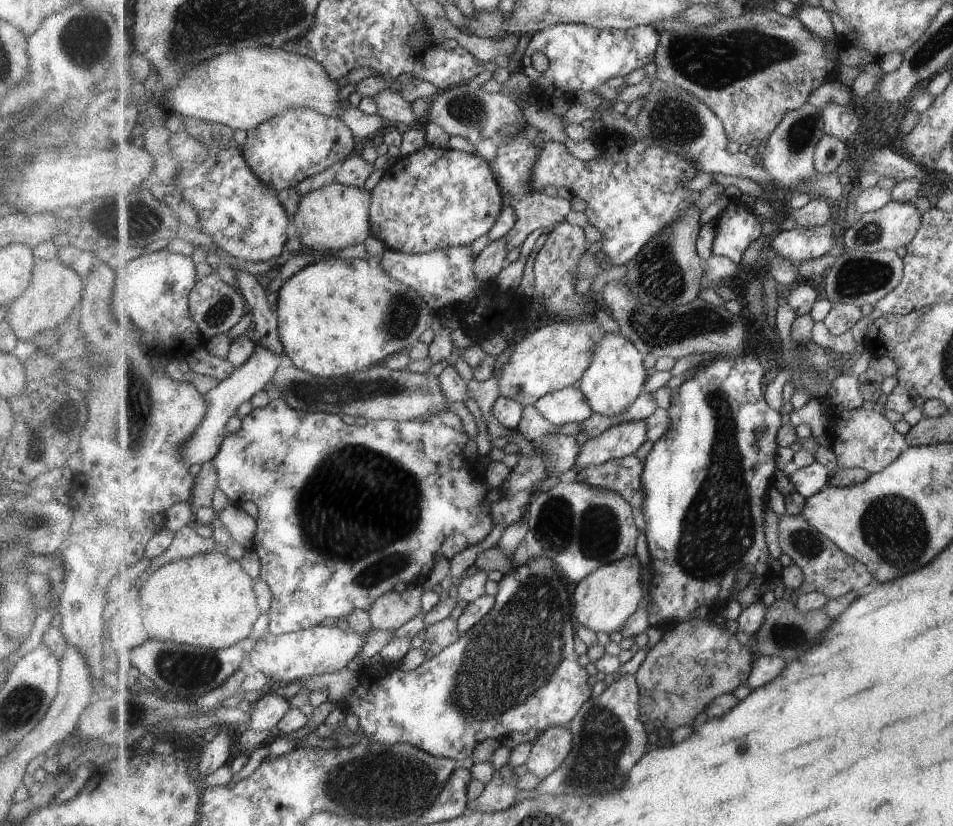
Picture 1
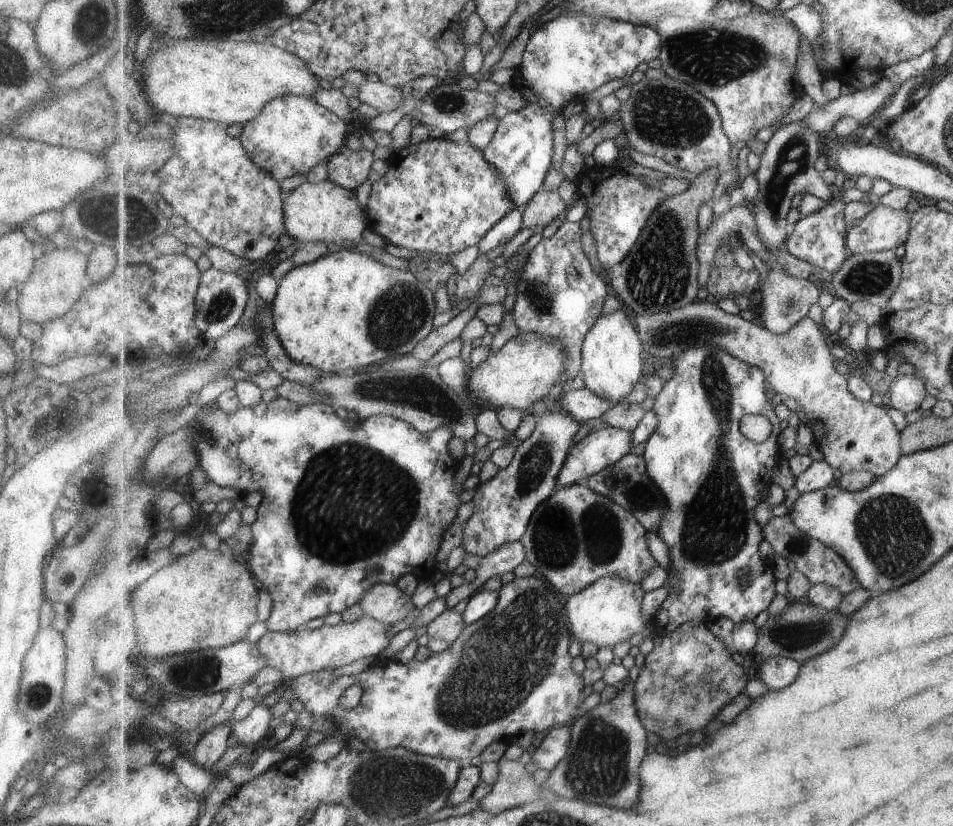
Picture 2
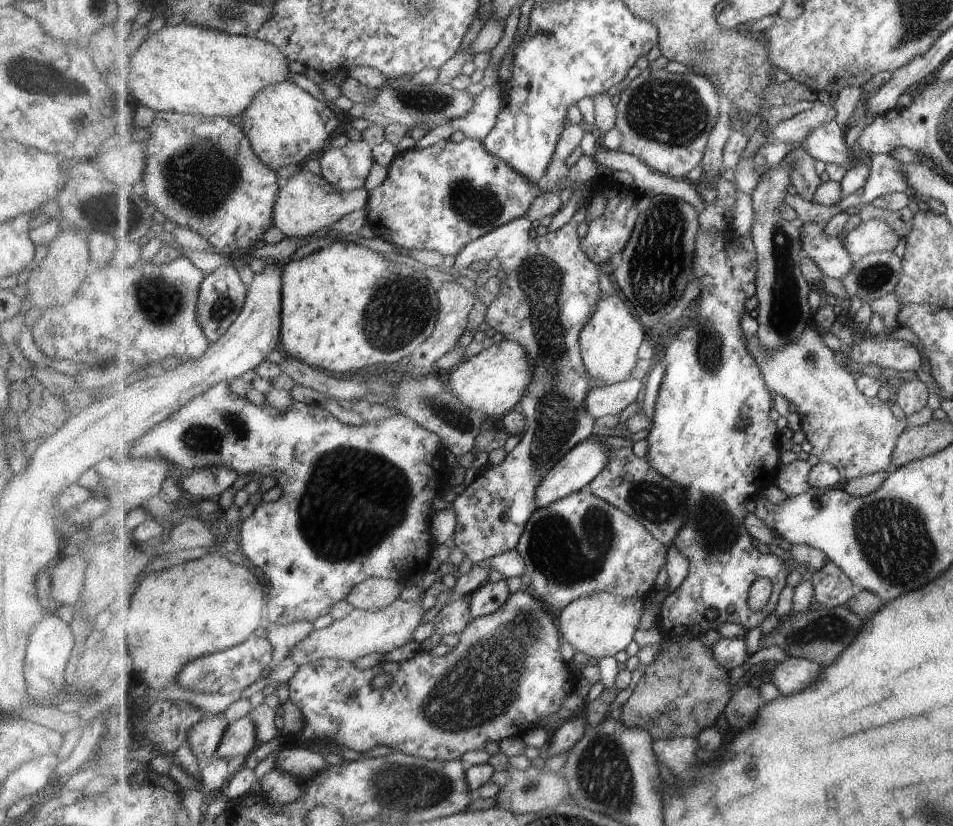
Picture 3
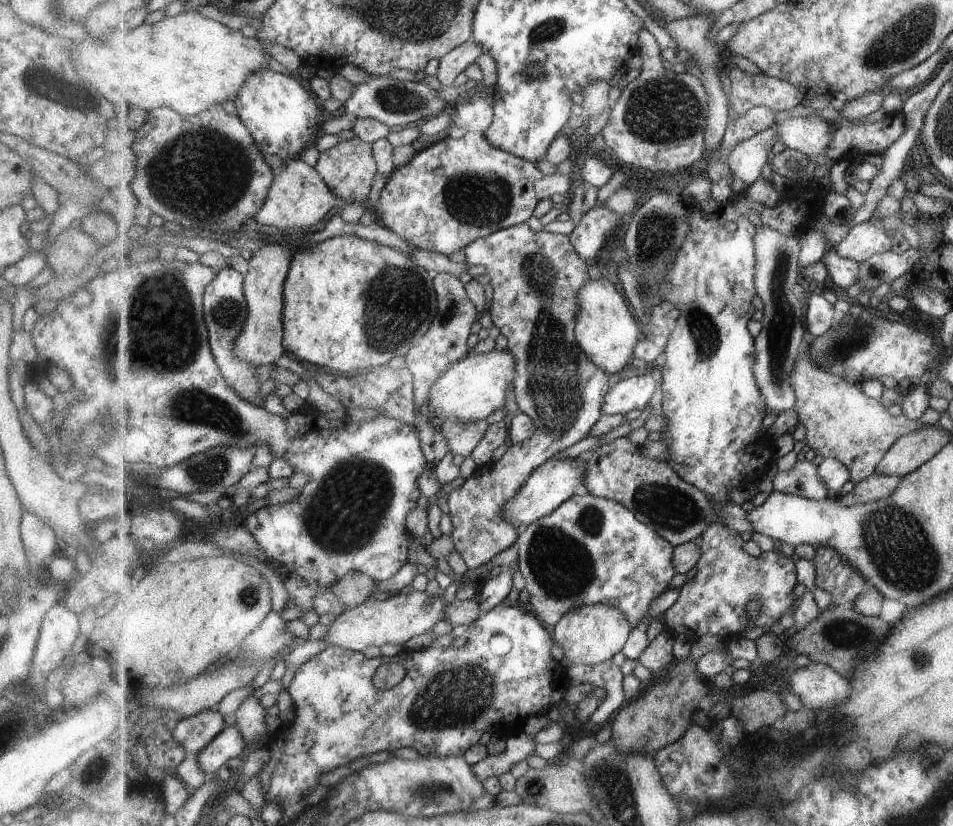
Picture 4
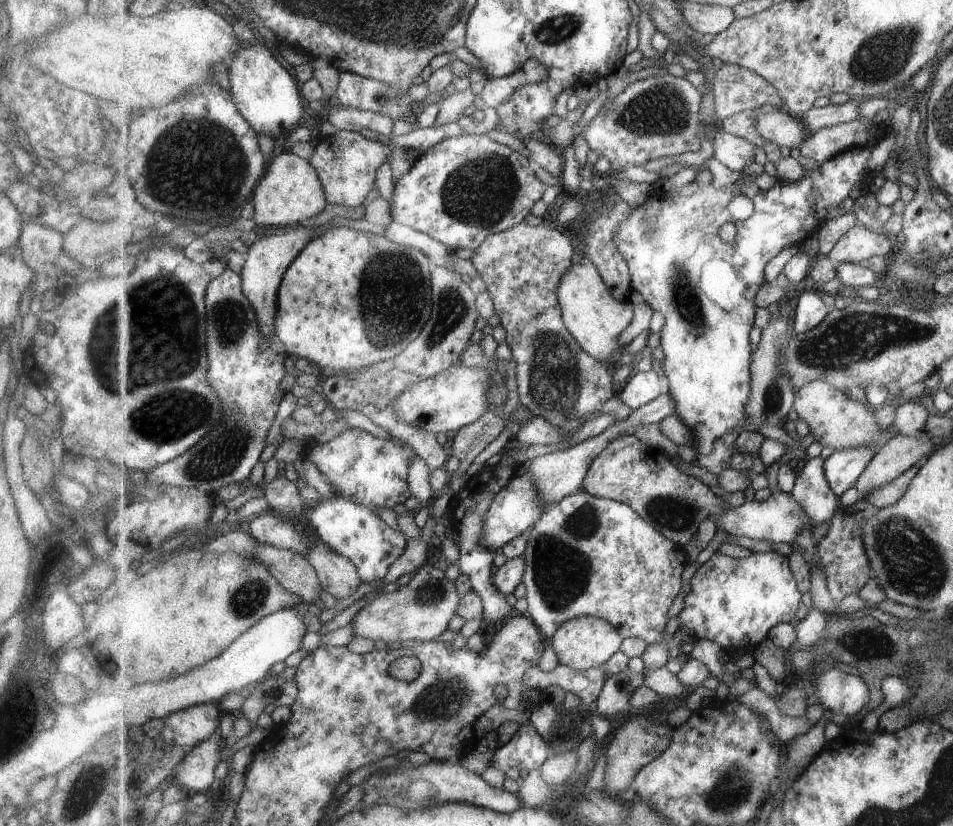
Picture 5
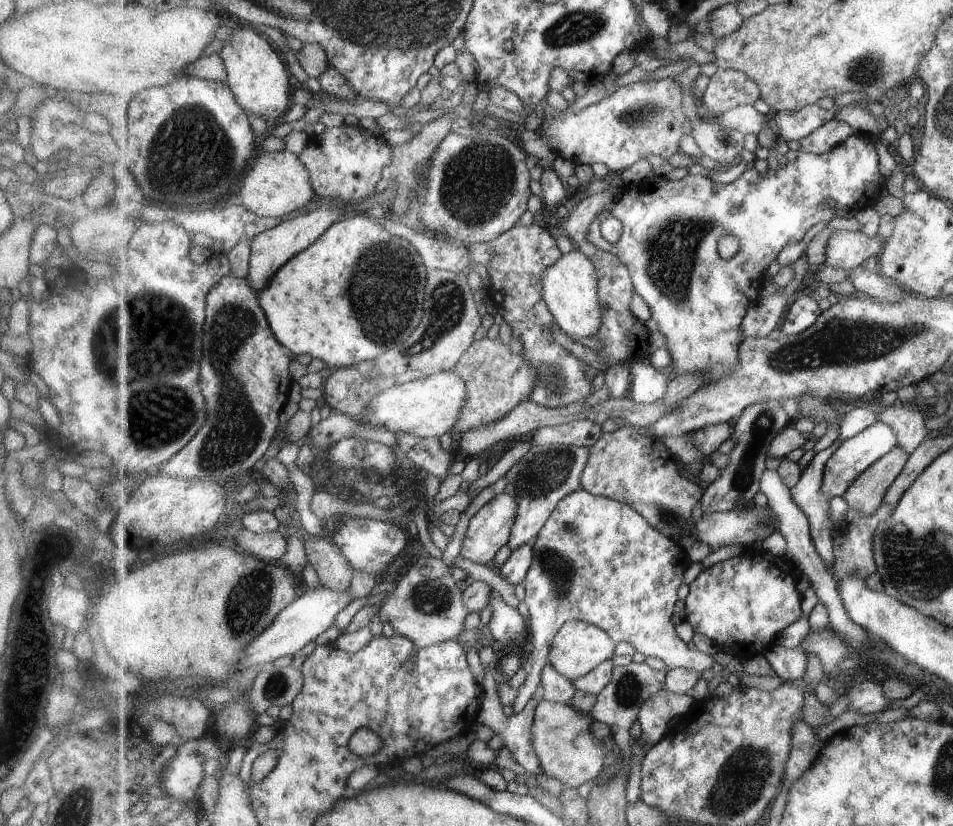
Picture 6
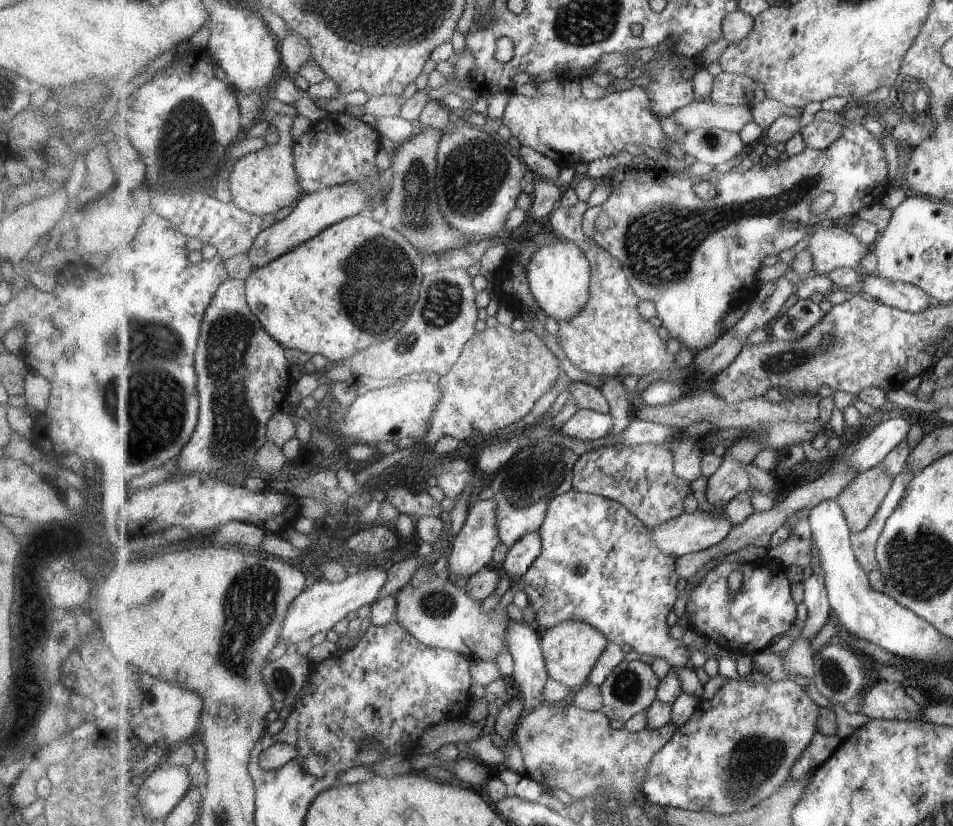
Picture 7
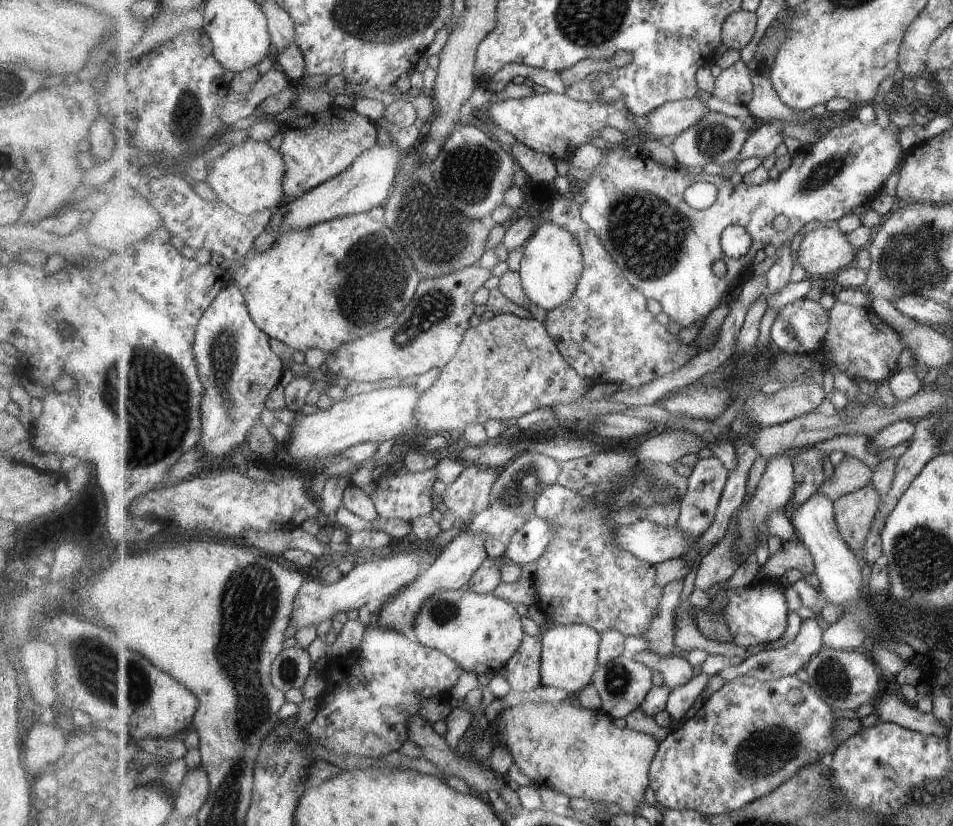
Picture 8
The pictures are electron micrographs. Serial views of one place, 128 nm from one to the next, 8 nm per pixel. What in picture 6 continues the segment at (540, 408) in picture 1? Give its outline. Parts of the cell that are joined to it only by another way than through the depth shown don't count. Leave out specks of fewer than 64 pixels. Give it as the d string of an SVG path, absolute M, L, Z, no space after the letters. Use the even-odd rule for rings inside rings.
M635 361L630 364L632 369L632 386L630 395L637 403L657 403L665 399L670 390L669 378L664 370L645 366Z

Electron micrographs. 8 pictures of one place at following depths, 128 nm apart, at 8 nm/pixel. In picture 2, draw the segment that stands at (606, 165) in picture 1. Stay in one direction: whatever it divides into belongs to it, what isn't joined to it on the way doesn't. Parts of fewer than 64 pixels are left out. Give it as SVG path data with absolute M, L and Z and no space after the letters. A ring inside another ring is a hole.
M590 168L585 169L586 174L595 174L595 194L589 200L588 216L591 218L590 233L592 234L597 247L597 259L606 273L615 264L623 263L628 258L631 250L636 246L646 223L653 217L654 211L664 201L665 195L661 189L647 186L633 178L631 174L615 172L615 168ZM601 202L601 204L591 204Z

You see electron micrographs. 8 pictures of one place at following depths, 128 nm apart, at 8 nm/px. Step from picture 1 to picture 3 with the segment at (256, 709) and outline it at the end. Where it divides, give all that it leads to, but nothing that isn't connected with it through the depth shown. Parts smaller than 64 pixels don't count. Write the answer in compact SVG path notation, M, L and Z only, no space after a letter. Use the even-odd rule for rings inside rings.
M246 715L229 726L215 758L233 759L237 756L246 758L258 746L255 724Z

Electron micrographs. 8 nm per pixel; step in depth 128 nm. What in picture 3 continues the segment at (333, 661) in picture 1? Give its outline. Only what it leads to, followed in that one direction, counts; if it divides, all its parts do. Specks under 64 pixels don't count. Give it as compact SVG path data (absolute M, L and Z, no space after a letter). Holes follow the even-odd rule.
M402 599L380 610L356 609L349 617L335 619L327 628L314 630L293 648L289 658L301 667L323 659L344 659L354 663L357 658L363 658L371 652L381 652L385 657L393 657L404 644L412 640L415 630L419 628L419 624L423 624L427 613L428 610L423 608L423 604L405 602Z

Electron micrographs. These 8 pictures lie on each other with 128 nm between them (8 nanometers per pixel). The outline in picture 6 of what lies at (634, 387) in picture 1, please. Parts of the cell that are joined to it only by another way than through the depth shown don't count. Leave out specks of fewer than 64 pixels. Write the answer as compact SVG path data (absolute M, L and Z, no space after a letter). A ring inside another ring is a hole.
M574 248L568 254L562 254L562 258L546 271L542 286L547 307L550 308L550 312L554 315L555 323L560 327L562 333L574 339L594 338L602 328L602 322L605 321L605 311L602 310L598 294L598 272L592 261L582 251Z

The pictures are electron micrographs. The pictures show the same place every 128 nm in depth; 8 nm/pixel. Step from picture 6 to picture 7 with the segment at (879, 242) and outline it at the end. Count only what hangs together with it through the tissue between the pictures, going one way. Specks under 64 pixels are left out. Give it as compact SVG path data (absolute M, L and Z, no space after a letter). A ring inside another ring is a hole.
M820 227L808 240L809 252L815 258L814 274L828 275L841 267L860 269L861 260L873 247L861 242L849 228Z

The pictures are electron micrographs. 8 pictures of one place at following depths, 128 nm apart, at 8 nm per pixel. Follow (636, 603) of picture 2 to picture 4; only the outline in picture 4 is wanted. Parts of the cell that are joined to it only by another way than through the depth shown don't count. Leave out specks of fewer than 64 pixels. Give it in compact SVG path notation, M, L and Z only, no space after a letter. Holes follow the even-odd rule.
M607 604L586 605L568 613L554 628L551 635L565 652L567 662L573 665L595 666L612 660L613 656L623 650L631 634L630 620L618 607Z

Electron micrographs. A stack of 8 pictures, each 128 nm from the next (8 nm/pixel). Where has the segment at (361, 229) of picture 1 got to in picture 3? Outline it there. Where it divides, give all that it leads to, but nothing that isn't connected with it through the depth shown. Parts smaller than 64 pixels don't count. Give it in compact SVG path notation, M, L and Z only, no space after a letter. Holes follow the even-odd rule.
M300 170L278 192L278 200L274 207L274 224L285 237L299 238L309 236L320 228L329 228L339 222L343 216L358 210L366 210L370 192L358 189L354 192L342 192L332 186L321 175L311 174L307 170Z

